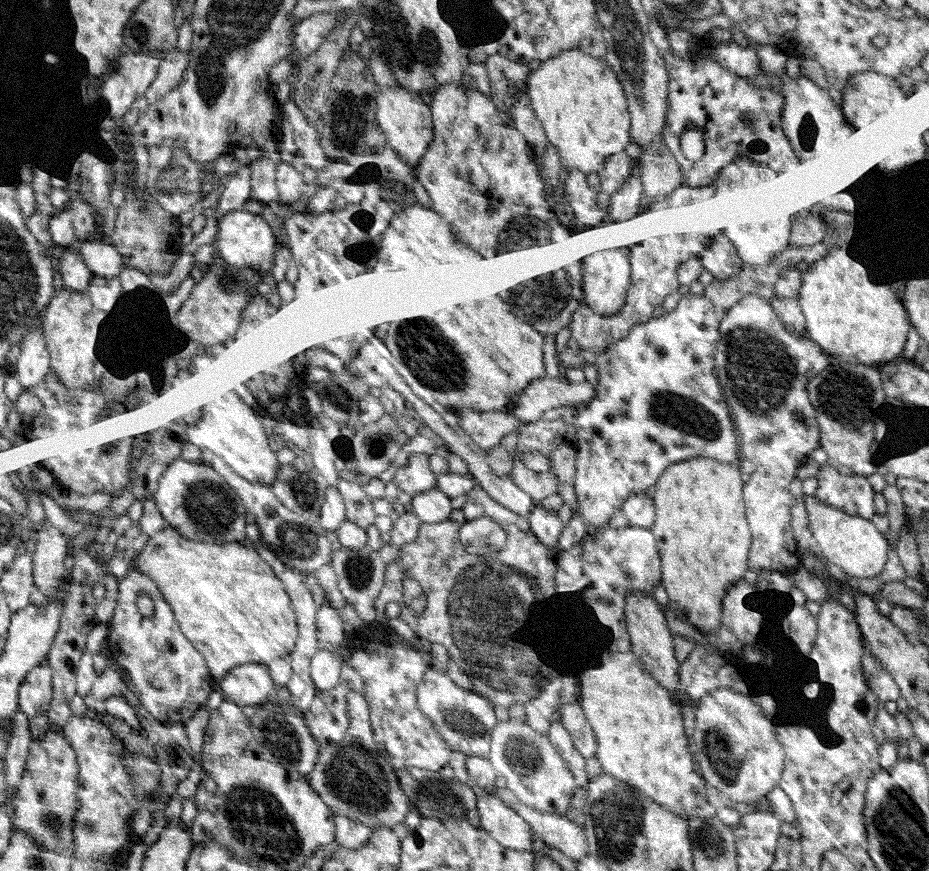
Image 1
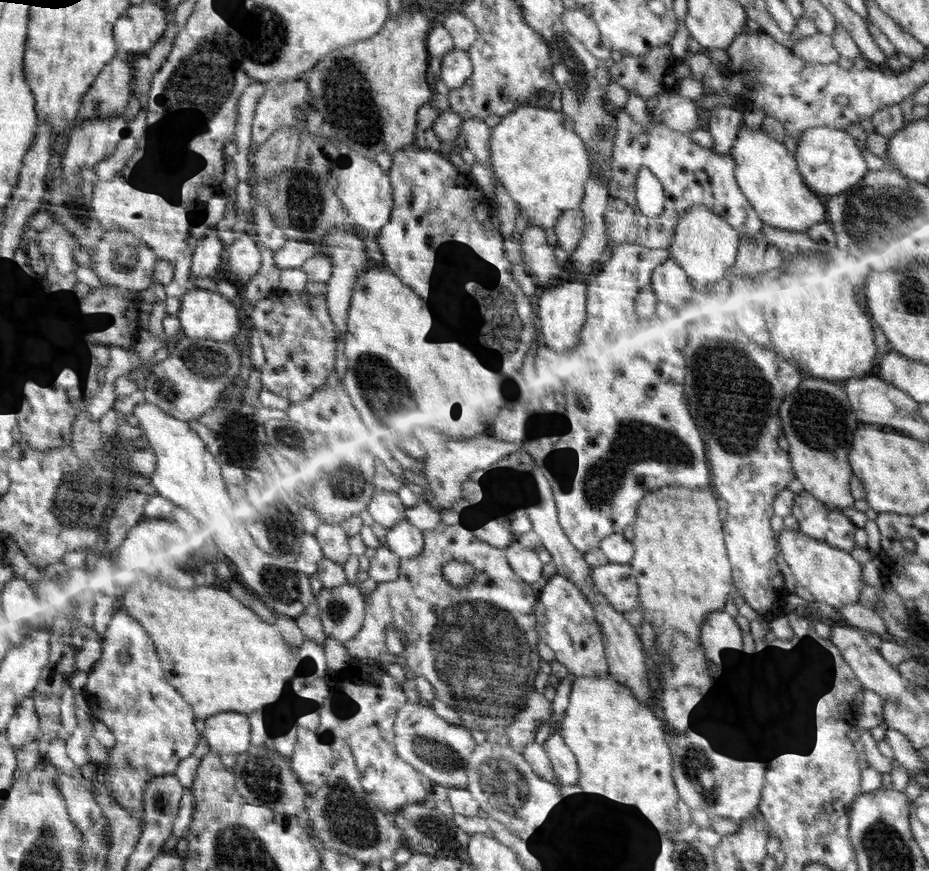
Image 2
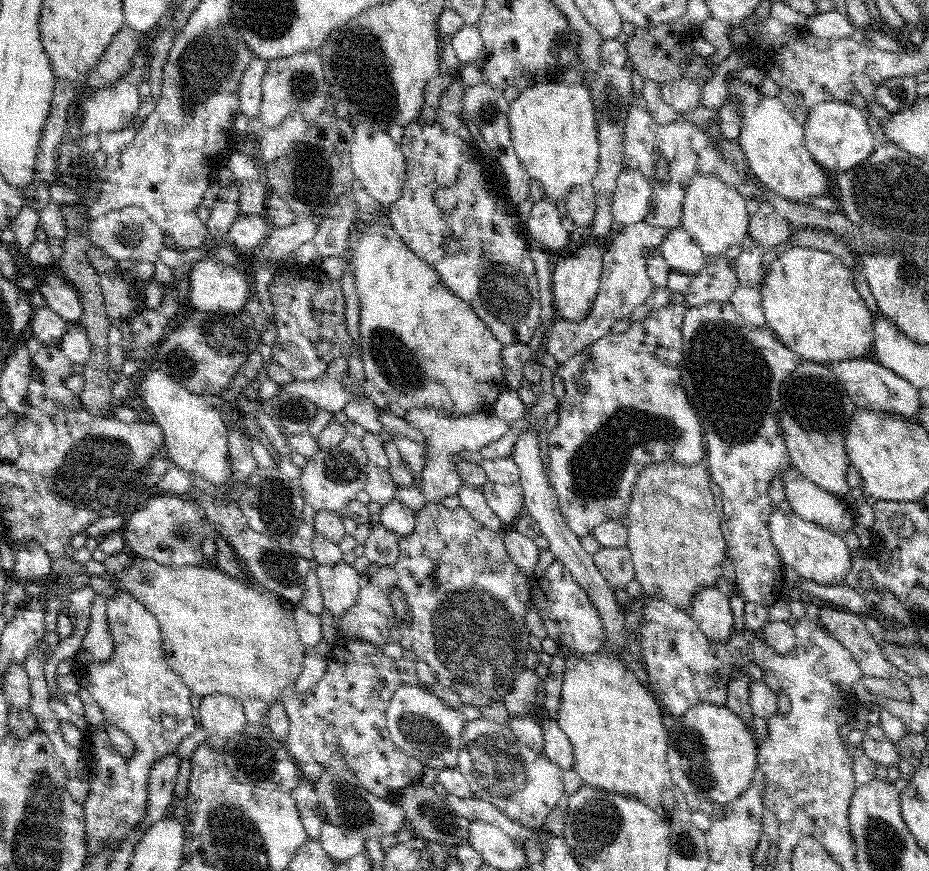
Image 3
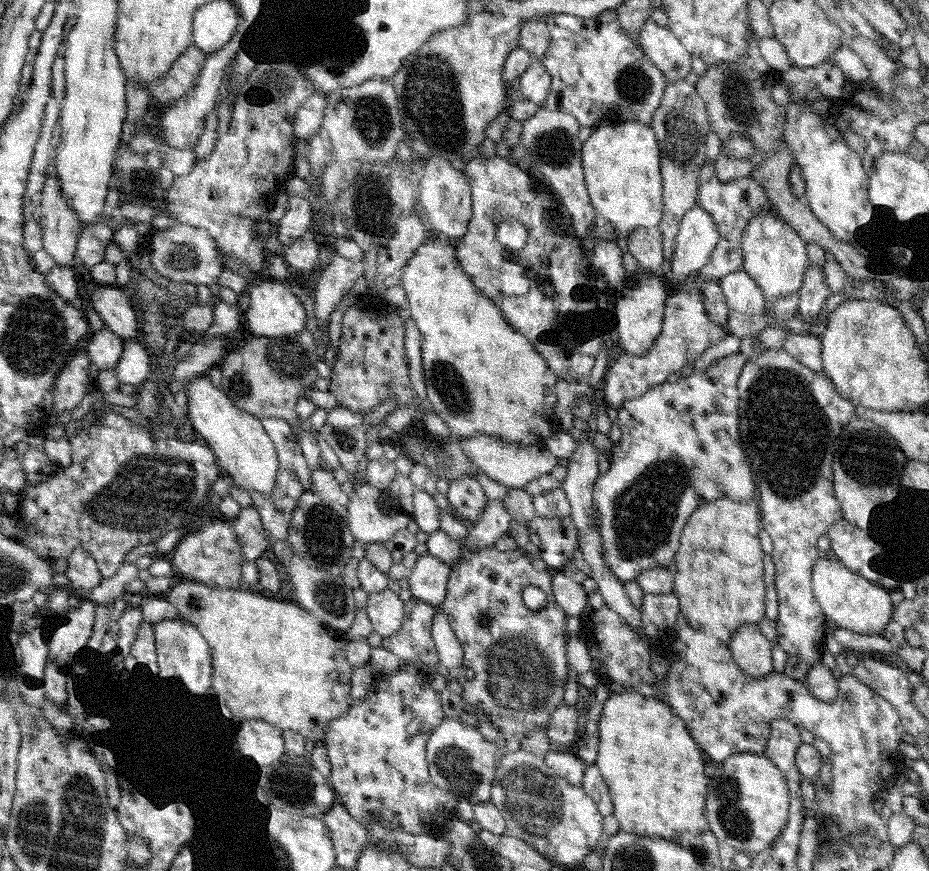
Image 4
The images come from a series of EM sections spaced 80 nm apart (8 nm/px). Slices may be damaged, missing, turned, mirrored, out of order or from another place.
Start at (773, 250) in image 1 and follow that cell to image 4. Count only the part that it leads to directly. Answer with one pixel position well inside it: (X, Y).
(776, 256)

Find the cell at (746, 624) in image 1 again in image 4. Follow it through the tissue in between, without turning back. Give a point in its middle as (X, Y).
(750, 651)

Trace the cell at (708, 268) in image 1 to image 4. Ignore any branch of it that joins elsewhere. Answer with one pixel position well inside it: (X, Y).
(743, 295)

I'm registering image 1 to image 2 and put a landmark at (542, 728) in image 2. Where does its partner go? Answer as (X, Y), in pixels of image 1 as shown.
(563, 699)

